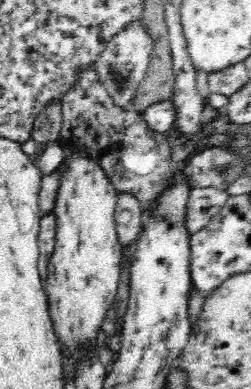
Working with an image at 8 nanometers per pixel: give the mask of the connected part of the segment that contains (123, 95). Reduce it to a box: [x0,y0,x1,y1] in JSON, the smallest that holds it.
[91,20,152,110]

